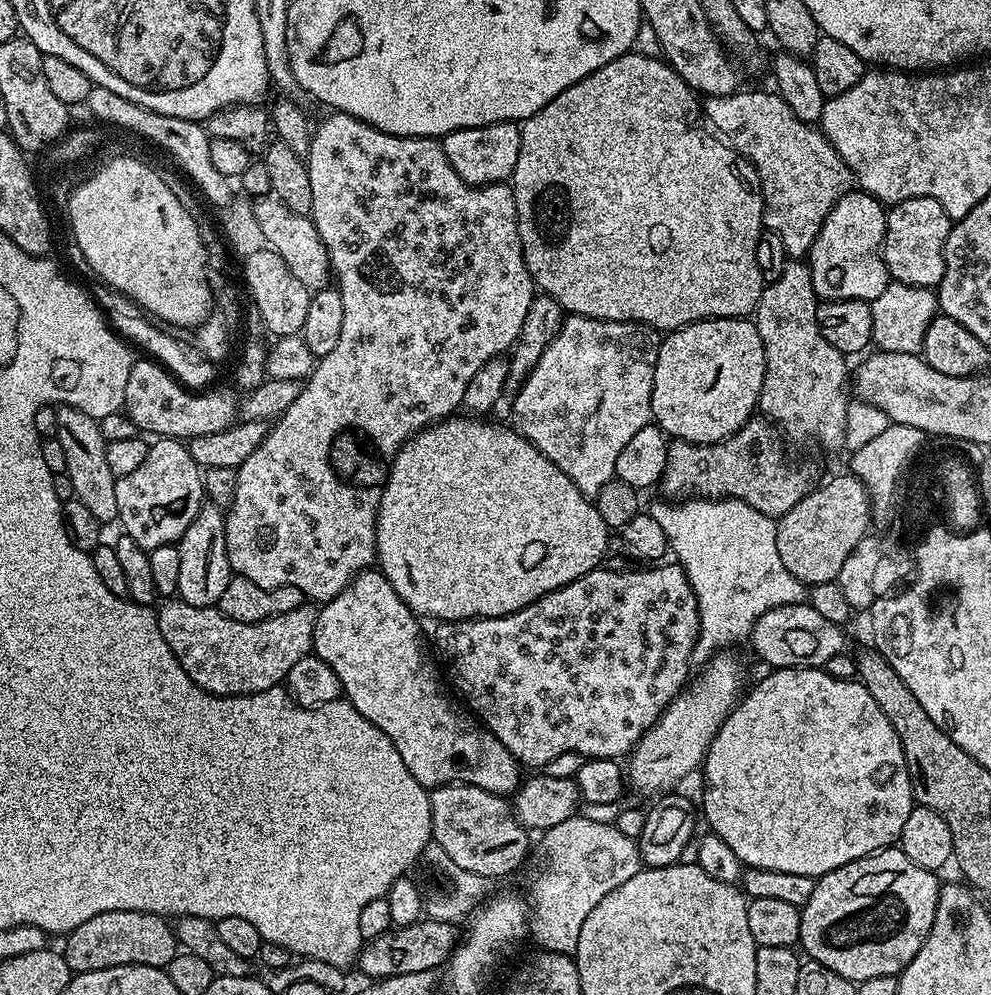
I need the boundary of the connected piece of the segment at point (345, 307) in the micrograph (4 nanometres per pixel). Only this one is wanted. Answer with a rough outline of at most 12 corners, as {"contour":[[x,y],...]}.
{"contour":[[315,125],[342,335],[236,469],[235,575],[334,599],[534,297],[514,194]]}

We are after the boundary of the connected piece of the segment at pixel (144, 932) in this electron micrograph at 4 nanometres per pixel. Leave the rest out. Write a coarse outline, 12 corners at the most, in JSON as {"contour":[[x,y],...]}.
{"contour":[[110,910],[67,933],[75,974],[167,969],[178,954],[155,912]]}

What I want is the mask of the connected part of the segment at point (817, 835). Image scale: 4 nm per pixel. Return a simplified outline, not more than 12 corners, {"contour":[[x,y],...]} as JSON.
{"contour":[[777,668],[704,756],[748,868],[825,876],[914,807],[859,679]]}

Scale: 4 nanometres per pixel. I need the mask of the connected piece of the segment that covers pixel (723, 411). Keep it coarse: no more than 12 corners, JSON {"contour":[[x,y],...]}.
{"contour":[[748,318],[660,341],[652,419],[713,444],[753,419],[764,347]]}

